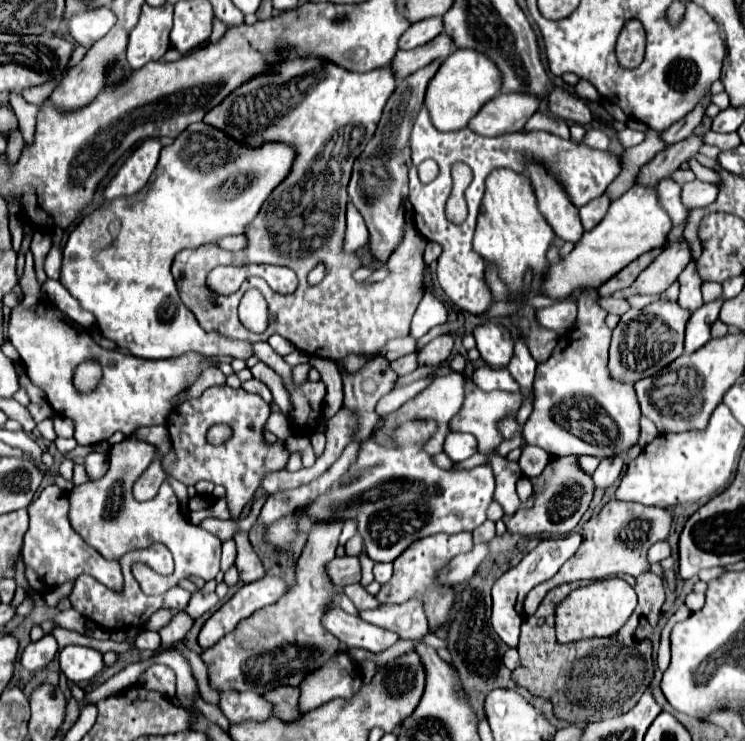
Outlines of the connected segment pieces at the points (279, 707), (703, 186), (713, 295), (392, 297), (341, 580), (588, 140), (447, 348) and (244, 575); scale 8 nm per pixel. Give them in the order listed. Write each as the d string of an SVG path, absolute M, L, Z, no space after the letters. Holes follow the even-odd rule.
M280 685L272 691L268 691L264 697L274 703L276 717L280 717L284 721L296 721L300 717L300 713L298 713L298 695L300 695L298 687Z
M694 179L692 183L682 185L680 201L688 207L708 207L716 199L716 185L714 183L704 183L700 179Z
M706 281L702 284L701 287L703 301L714 301L720 297L722 293L722 285L717 282Z
M292 59L278 67L278 73L260 75L250 83L244 83L240 89L230 93L218 107L206 113L204 123L224 131L228 137L236 139L238 143L246 143L246 147L262 147L266 143L286 143L296 151L296 159L288 179L284 179L272 195L264 201L256 219L246 225L244 235L248 235L248 245L238 253L230 253L220 249L218 245L204 245L198 249L184 249L176 255L172 263L172 275L176 279L176 287L180 291L180 299L184 305L196 315L204 331L216 331L230 339L246 339L254 341L268 341L270 335L278 333L286 337L296 349L308 353L310 357L326 357L338 361L348 353L374 353L378 351L388 339L406 337L410 331L412 315L424 295L422 285L422 271L424 271L424 250L426 239L409 223L404 225L404 237L398 249L389 257L386 267L388 277L374 285L364 285L352 279L352 271L360 267L358 255L344 255L342 241L346 231L346 203L348 203L348 181L352 175L352 165L358 155L364 151L368 139L372 139L377 129L384 103L392 95L396 87L396 77L390 67L374 69L370 73L352 73L340 69L332 63L318 61L318 59ZM246 263L270 263L270 265L286 265L296 271L300 283L298 289L289 295L282 295L270 289L263 279L250 279L244 281L240 289L232 295L219 295L217 303L212 303L210 291L206 287L206 275L210 269L218 265L246 265ZM316 265L326 267L326 279L310 287L306 283L306 275ZM258 288L268 303L268 329L264 333L250 333L238 321L238 305L243 294L251 289Z
M334 557L326 565L326 573L336 589L342 589L346 585L358 583L360 581L360 563L356 557Z
M588 129L582 143L590 149L608 149L608 137L600 129Z
M438 335L434 341L430 341L420 353L418 353L418 367L424 367L424 365L442 365L450 359L452 355L452 335Z
M238 533L234 537L234 541L236 541L236 547L238 547L236 567L238 567L238 573L240 573L240 579L244 583L252 583L252 581L262 579L266 575L264 573L264 567L262 567L262 561L254 553L254 549L252 549L246 533Z

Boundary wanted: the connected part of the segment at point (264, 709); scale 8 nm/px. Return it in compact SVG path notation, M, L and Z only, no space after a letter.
M226 691L220 693L220 709L230 719L230 723L242 723L242 721L266 721L274 715L272 703L268 703L258 693L236 693Z

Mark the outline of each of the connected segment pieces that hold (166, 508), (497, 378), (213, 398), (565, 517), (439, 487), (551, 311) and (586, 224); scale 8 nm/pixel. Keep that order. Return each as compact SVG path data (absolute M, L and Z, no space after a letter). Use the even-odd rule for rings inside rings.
M130 437L118 445L111 446L108 453L108 473L102 479L76 485L68 495L70 525L102 557L120 559L120 555L148 547L150 543L162 543L170 549L170 553L174 555L176 569L169 576L159 575L141 563L133 565L133 574L144 593L164 593L188 575L198 575L204 581L214 579L216 573L220 571L220 545L222 545L218 537L210 535L204 529L194 527L184 519L184 515L178 513L178 499L168 481L162 483L158 495L150 501L140 503L132 497L134 481L148 469L154 457L156 457L154 445Z
M478 367L472 375L474 383L482 389L482 391L494 391L494 389L502 389L502 391L520 391L520 385L516 383L516 379L512 379L512 375L508 373L508 369L500 367Z
M228 385L210 387L198 399L176 405L168 415L166 425L176 451L176 465L172 465L170 475L184 485L196 485L202 475L214 485L224 485L232 517L238 517L242 507L254 497L260 481L268 473L284 469L290 457L284 441L266 443L264 439L264 425L270 413L270 405L260 395L248 393L244 389L232 389ZM218 423L228 425L232 435L222 445L210 445L206 441L206 433Z
M552 457L546 469L538 477L530 477L536 493L536 501L528 513L514 513L506 515L502 521L506 523L510 533L522 533L522 535L536 535L536 533L570 533L582 515L586 513L592 495L594 495L594 481L590 475L586 475L580 465L578 457Z
M410 421L398 429L400 447L386 449L370 439L358 461L350 467L350 485L334 485L326 495L304 507L310 521L358 519L358 533L372 561L394 561L416 539L434 533L474 531L486 521L486 509L494 495L494 473L490 465L468 471L444 471L422 451L424 441L436 431L434 421Z
M576 295L572 301L558 301L550 307L538 309L534 315L540 327L564 335L576 321Z
M600 195L598 199L592 199L592 203L586 203L584 207L580 207L580 219L582 219L584 231L590 231L592 227L596 227L602 221L602 217L608 211L608 205L610 205L608 197Z

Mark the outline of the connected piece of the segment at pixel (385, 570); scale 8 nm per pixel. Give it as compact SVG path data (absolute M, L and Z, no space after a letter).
M376 563L374 565L374 579L378 583L386 583L392 577L392 563Z

